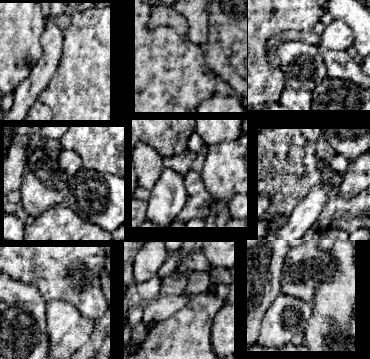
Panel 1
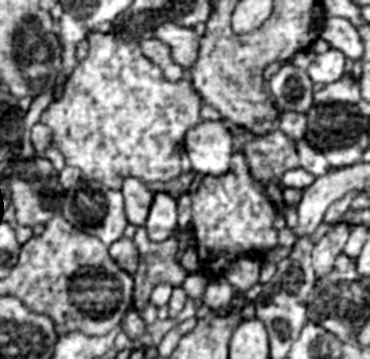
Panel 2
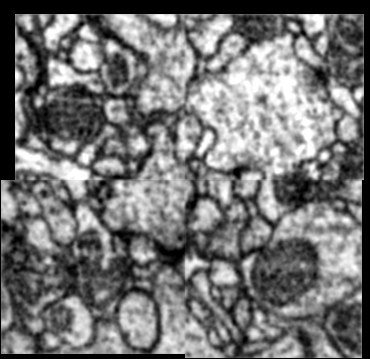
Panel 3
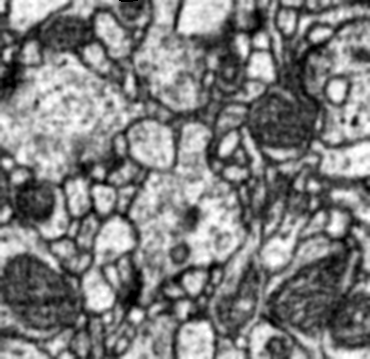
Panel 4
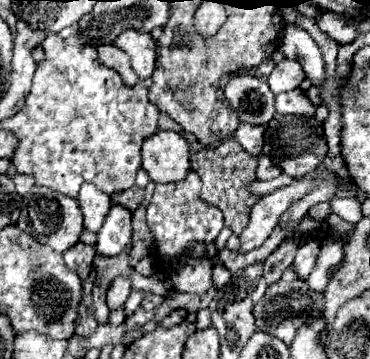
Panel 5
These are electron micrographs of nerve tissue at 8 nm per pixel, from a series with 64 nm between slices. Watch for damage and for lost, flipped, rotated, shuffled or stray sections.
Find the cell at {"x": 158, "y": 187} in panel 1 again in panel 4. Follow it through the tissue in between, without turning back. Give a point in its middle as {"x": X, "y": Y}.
{"x": 105, "y": 198}

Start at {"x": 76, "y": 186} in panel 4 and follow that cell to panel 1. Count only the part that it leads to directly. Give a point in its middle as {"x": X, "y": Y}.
{"x": 149, "y": 165}

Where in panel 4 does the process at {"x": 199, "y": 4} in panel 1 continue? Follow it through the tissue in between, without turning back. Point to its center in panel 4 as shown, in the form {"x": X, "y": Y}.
{"x": 119, "y": 42}

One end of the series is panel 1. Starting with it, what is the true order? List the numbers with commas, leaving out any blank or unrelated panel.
1, 5, 2, 3, 4

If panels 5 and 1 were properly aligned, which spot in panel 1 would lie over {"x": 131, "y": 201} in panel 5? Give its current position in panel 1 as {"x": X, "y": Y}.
{"x": 182, "y": 159}

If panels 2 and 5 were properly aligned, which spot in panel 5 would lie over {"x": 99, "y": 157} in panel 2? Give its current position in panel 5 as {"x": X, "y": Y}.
{"x": 54, "y": 163}

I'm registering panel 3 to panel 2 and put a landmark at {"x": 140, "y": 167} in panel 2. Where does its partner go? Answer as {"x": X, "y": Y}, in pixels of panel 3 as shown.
{"x": 242, "y": 160}

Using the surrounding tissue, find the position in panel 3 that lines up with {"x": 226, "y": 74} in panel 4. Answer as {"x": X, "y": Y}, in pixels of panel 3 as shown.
{"x": 126, "y": 66}

